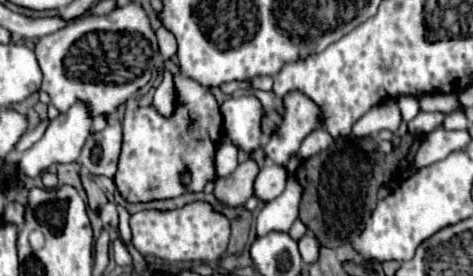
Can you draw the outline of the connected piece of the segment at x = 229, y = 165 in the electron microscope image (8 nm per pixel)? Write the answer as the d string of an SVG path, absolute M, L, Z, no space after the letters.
M222 143L216 155L216 173L218 177L230 175L238 165L238 149L232 143Z

